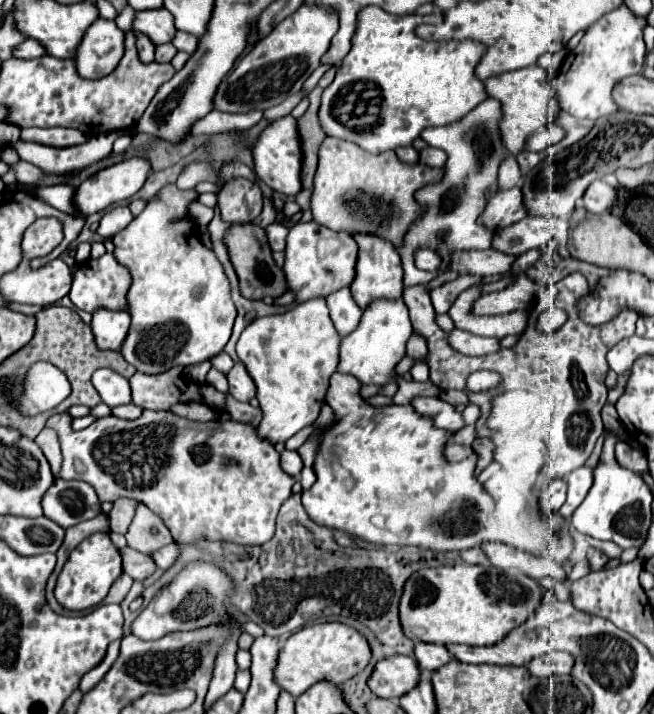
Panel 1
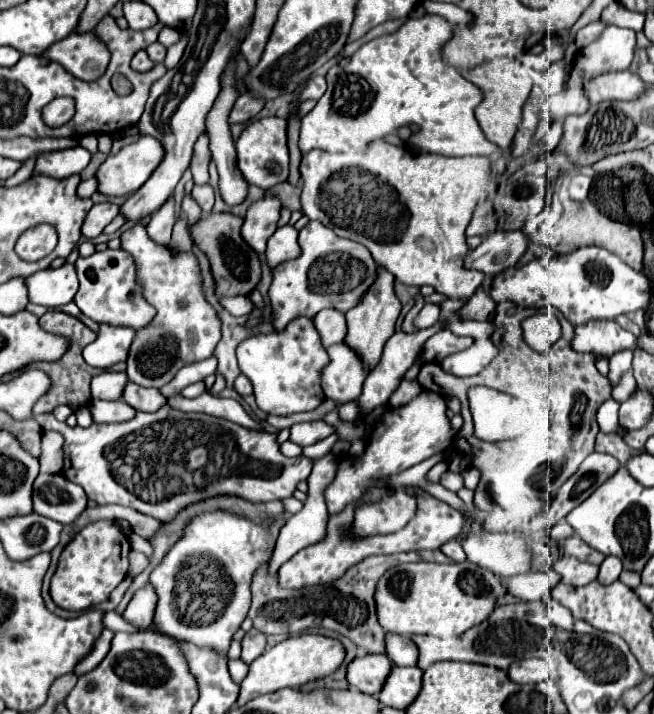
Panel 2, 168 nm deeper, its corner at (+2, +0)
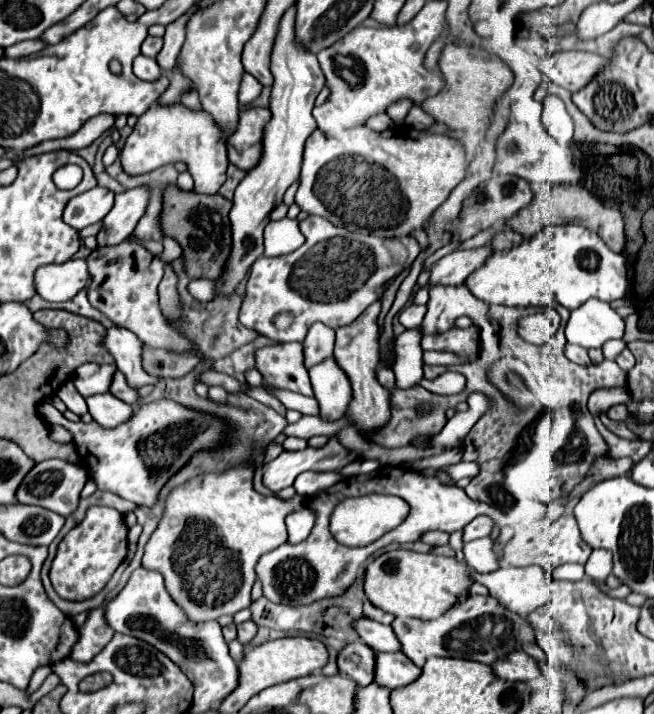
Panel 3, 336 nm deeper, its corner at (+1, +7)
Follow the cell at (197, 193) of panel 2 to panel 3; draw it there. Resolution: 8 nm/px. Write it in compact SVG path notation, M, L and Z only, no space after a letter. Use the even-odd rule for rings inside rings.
M153 104L149 112L139 116L139 122L129 134L119 160L121 168L129 176L147 174L161 164L175 164L181 160L189 166L197 194L215 194L225 182L225 170L229 164L221 132L217 132L217 124L213 124L213 118L207 112L193 112L189 108L183 108L183 104Z

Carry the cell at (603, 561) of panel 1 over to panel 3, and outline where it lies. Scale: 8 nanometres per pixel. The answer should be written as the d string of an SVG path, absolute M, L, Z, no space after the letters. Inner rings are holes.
M565 514L557 522L543 520L541 524L529 526L523 532L519 532L515 538L511 538L505 544L505 548L503 548L501 564L505 564L505 566L529 566L529 564L537 564L547 574L551 574L557 566L561 566L565 562L581 562L581 564L587 562L591 550L593 548L589 544L585 544L585 540L581 538L581 532L577 528L577 522L575 522L573 514Z

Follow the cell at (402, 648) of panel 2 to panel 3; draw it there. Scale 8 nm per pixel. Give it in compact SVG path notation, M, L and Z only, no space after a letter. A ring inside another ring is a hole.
M361 618L357 622L357 632L361 640L375 652L401 652L401 642L397 640L391 626L373 622L369 618Z

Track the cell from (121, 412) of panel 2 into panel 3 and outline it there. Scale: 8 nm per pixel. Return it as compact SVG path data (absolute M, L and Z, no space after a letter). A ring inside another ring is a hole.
M111 392L89 396L87 406L89 406L89 414L93 416L93 420L105 428L115 428L123 424L125 420L129 420L133 414L133 408L121 402L119 398L115 398Z

